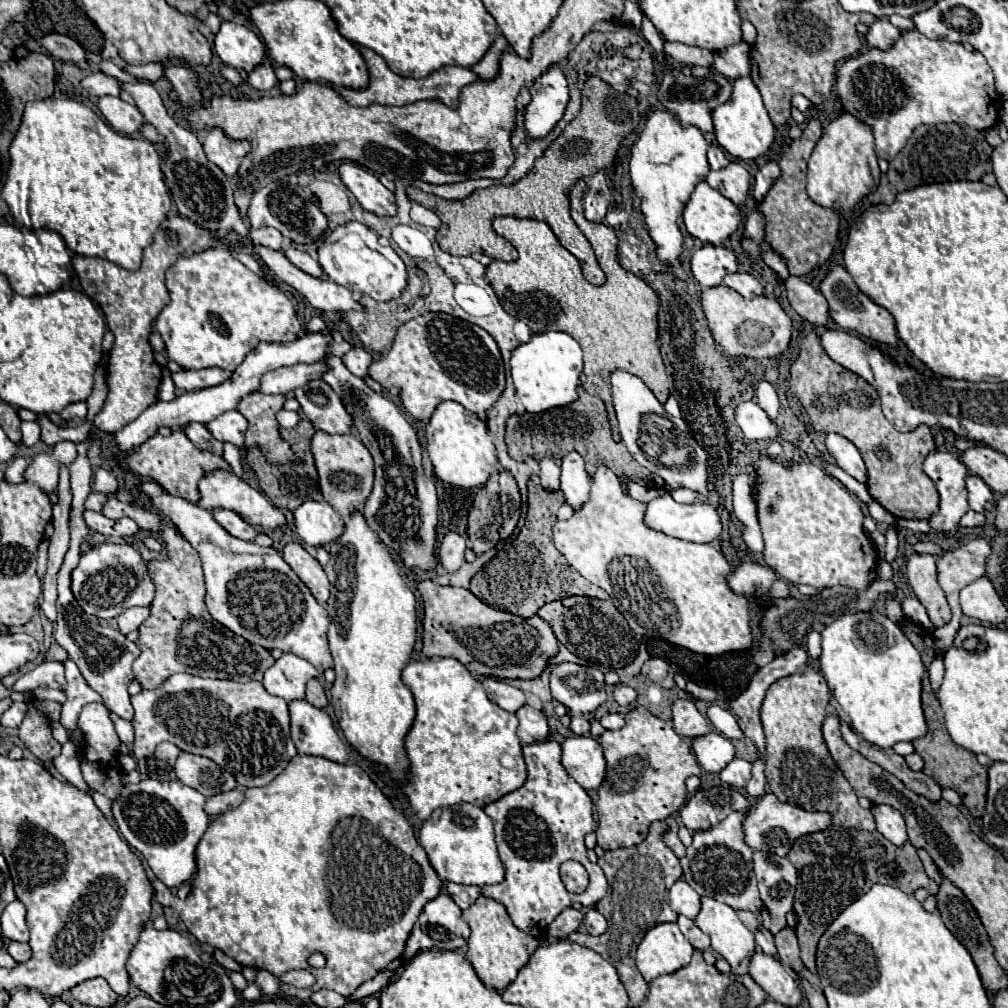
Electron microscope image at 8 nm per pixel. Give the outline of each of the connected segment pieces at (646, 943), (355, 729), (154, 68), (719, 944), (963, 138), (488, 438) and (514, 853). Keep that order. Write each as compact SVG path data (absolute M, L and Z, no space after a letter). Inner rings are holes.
M676 923L656 925L646 933L636 953L636 967L644 981L650 983L660 975L676 973L692 959L694 947L682 935Z
M354 509L344 533L330 543L330 561L324 571L330 579L328 643L336 671L330 693L338 725L362 757L386 765L394 781L406 781L404 737L412 727L416 707L400 673L410 661L418 635L416 597L404 583L396 559L378 533L368 527L360 509Z
M146 63L146 65L124 65L122 67L124 73L136 77L138 81L148 81L148 83L156 83L160 77L162 77L162 65L160 63Z
M702 897L702 909L696 917L696 925L710 935L712 951L724 957L732 969L736 969L742 959L752 957L756 951L752 931L744 927L736 911L726 903Z
M922 125L908 139L908 145L890 163L888 173L882 175L876 191L868 195L872 203L890 205L898 193L928 183L948 181L978 181L984 173L992 171L990 165L992 147L984 141L984 133L976 129L964 129L962 125Z
M442 401L432 413L426 425L426 451L434 465L434 475L462 489L484 485L498 465L494 441L486 425L456 401Z
M538 741L532 745L522 745L522 749L528 767L526 783L484 807L494 823L498 855L506 867L506 879L500 885L484 887L482 895L502 903L512 923L520 931L538 939L540 929L546 929L552 919L572 903L594 907L606 895L608 881L604 871L586 857L584 835L588 831L596 831L598 827L594 821L592 799L566 773L560 761L560 745L556 741ZM568 859L582 863L588 871L590 883L580 895L566 891L560 879L560 865Z

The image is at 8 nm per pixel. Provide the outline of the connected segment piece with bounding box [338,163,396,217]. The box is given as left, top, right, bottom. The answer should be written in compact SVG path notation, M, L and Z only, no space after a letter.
M342 163L338 167L338 175L364 211L374 213L378 217L396 215L394 193L390 193L370 171L356 163Z

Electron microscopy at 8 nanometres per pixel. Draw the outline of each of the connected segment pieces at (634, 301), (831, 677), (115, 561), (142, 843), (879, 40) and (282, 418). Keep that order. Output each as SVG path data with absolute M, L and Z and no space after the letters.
M578 181L570 191L572 219L596 251L598 263L606 273L604 285L594 287L584 281L580 262L558 243L556 235L544 221L518 217L496 217L494 231L516 245L520 257L512 262L493 260L486 269L486 277L504 311L524 321L532 333L564 331L582 345L584 366L580 375L581 385L590 395L598 395L606 403L612 437L620 441L616 415L610 405L612 371L628 371L640 377L660 403L666 403L668 399L668 377L658 349L658 297L650 285L620 267L616 257L618 241L614 229L604 223L592 223L584 217L584 187L586 183Z
M878 611L852 613L824 627L820 663L831 692L830 704L839 718L848 723L854 733L862 735L868 743L886 749L894 747L900 741L914 741L926 735L926 721L920 701L920 691L922 691L920 683L924 675L924 665L914 645L902 633L900 625L892 623L886 615Z
M100 543L80 557L72 573L72 593L80 607L94 617L118 617L130 607L148 607L156 593L140 553L126 543Z
M144 779L138 785L126 785L122 795L112 803L112 811L122 837L144 855L154 875L166 887L178 887L192 879L196 871L194 851L210 825L204 803L206 797L202 793L180 781Z
M882 17L870 25L866 41L870 47L876 45L880 49L888 49L888 45L894 45L898 41L898 37L900 37L898 27L894 27L886 17Z
M282 409L282 411L278 413L278 423L280 423L282 427L296 427L298 421L300 421L300 415L294 413L294 411L286 411L286 409Z

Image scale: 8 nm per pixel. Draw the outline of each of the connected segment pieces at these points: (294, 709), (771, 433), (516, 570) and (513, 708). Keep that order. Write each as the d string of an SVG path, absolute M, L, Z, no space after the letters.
M308 701L290 703L292 741L298 753L324 757L336 763L348 761L348 751L338 737L332 719L324 709L316 709Z
M754 401L740 403L734 409L734 419L746 439L780 439L780 429L766 417L766 413Z
M530 475L528 479L528 515L526 523L520 529L518 537L510 543L510 547L504 547L498 551L494 559L490 559L472 579L470 591L482 599L484 603L504 609L508 613L520 615L520 617L532 617L538 613L538 609L548 603L570 595L586 595L596 599L608 599L608 593L604 589L588 583L576 569L568 565L562 553L552 543L552 525L556 523L556 511L564 503L564 497L560 491L546 491L540 485L538 475Z
M488 677L484 679L484 689L486 689L486 695L492 703L496 703L498 707L502 707L504 711L510 711L510 713L516 713L520 707L526 705L526 697L520 689L508 685L506 681L502 679L494 679L494 677Z

